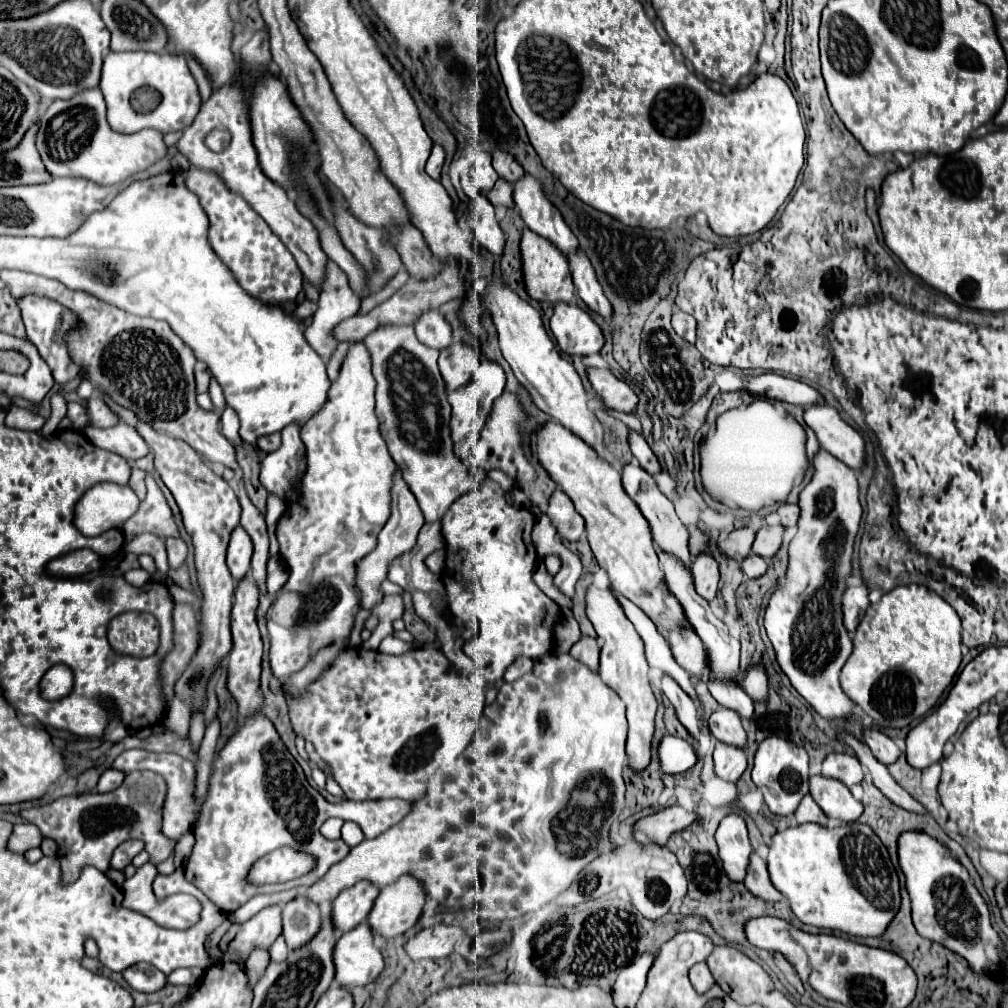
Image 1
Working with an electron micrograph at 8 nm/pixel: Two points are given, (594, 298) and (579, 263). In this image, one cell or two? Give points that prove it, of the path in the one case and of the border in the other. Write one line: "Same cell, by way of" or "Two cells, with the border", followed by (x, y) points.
Same cell, by way of (588, 295), (582, 283)

